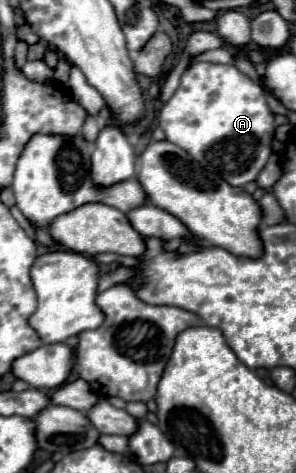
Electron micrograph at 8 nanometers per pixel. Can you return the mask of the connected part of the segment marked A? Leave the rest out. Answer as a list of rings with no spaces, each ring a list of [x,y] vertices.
[[[192,61],[180,77],[180,87],[162,107],[158,121],[170,143],[182,147],[206,171],[220,175],[234,187],[256,181],[272,153],[274,117],[266,103],[266,91],[234,65]]]

